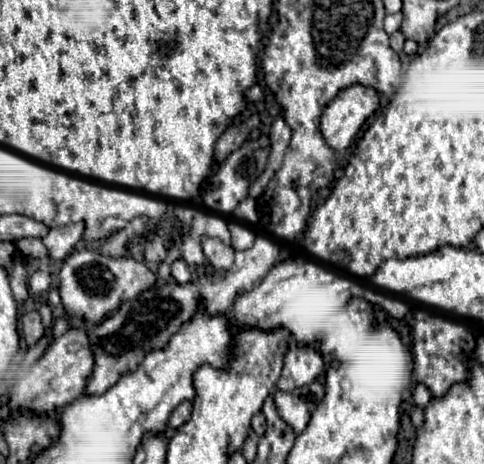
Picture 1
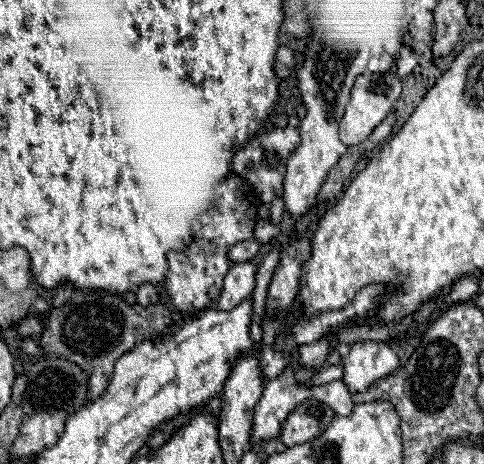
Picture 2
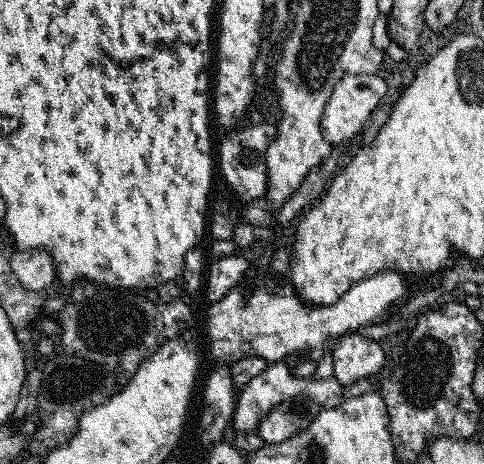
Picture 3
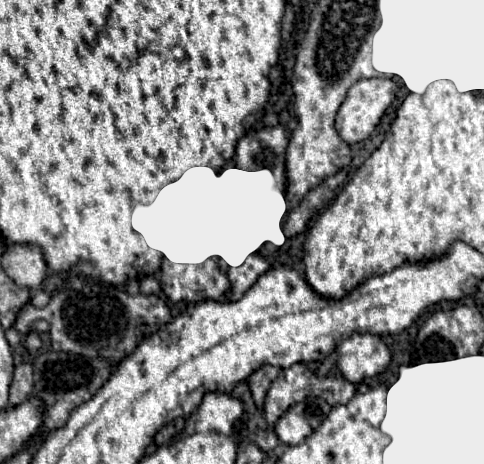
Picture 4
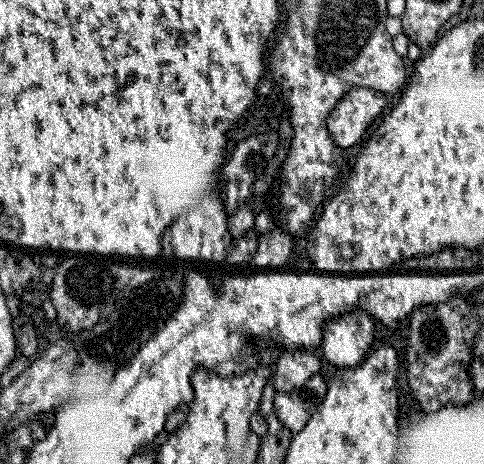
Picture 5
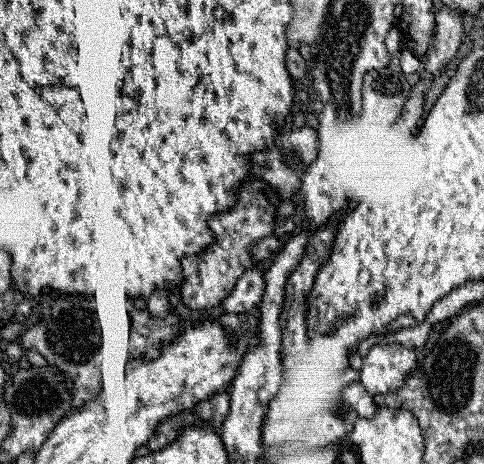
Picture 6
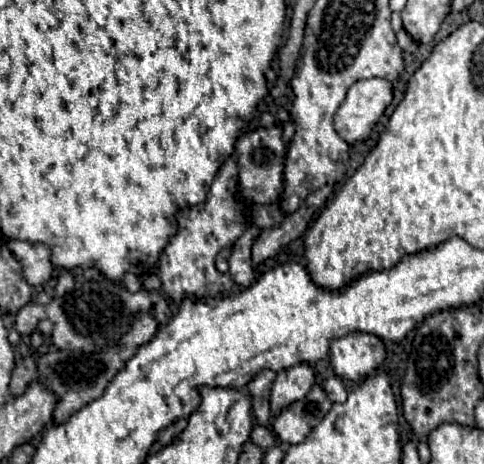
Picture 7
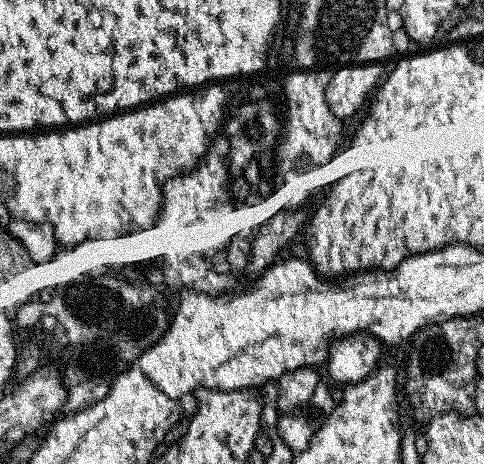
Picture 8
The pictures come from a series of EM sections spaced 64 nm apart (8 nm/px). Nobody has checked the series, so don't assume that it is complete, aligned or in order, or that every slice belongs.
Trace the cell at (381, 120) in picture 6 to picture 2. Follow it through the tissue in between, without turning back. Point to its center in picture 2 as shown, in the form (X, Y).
(371, 99)

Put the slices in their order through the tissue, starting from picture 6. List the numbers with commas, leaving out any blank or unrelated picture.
6, 2, 3, 4, 7, 8, 5, 1

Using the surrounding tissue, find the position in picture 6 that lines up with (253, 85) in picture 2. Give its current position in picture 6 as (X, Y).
(264, 84)

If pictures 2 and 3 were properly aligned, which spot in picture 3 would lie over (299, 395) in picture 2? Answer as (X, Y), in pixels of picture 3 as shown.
(283, 394)

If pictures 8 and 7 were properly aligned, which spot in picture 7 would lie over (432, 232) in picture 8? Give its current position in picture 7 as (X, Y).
(428, 226)

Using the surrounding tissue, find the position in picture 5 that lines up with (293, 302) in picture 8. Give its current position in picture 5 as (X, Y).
(293, 287)

